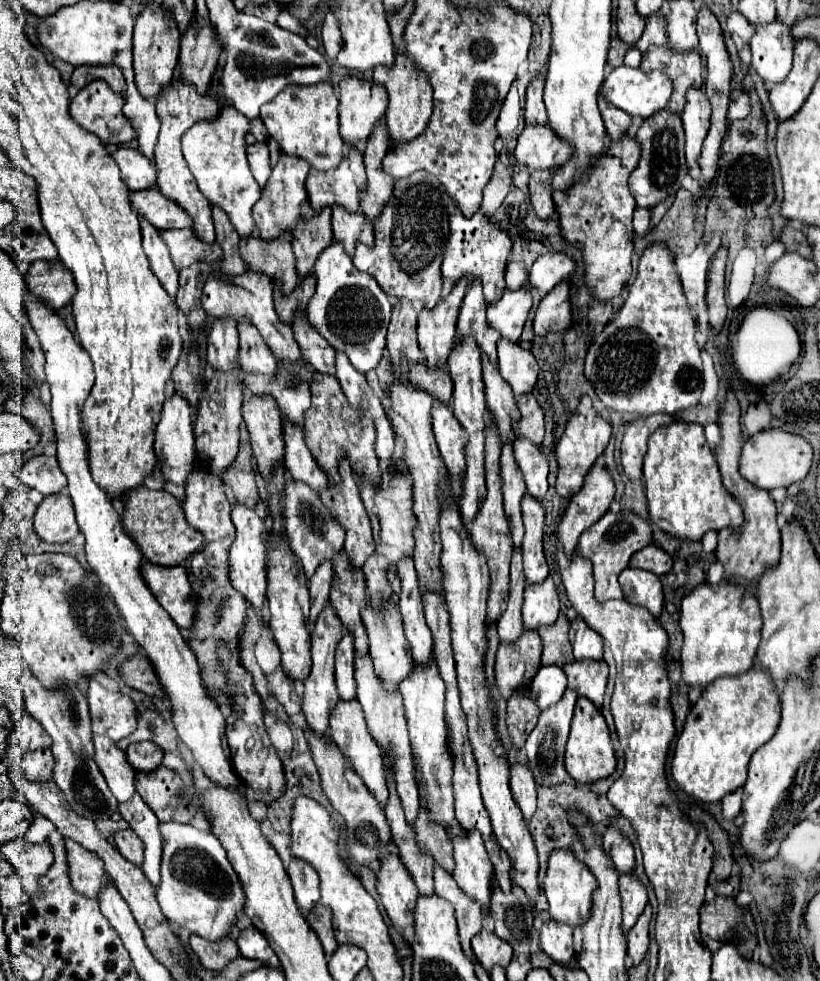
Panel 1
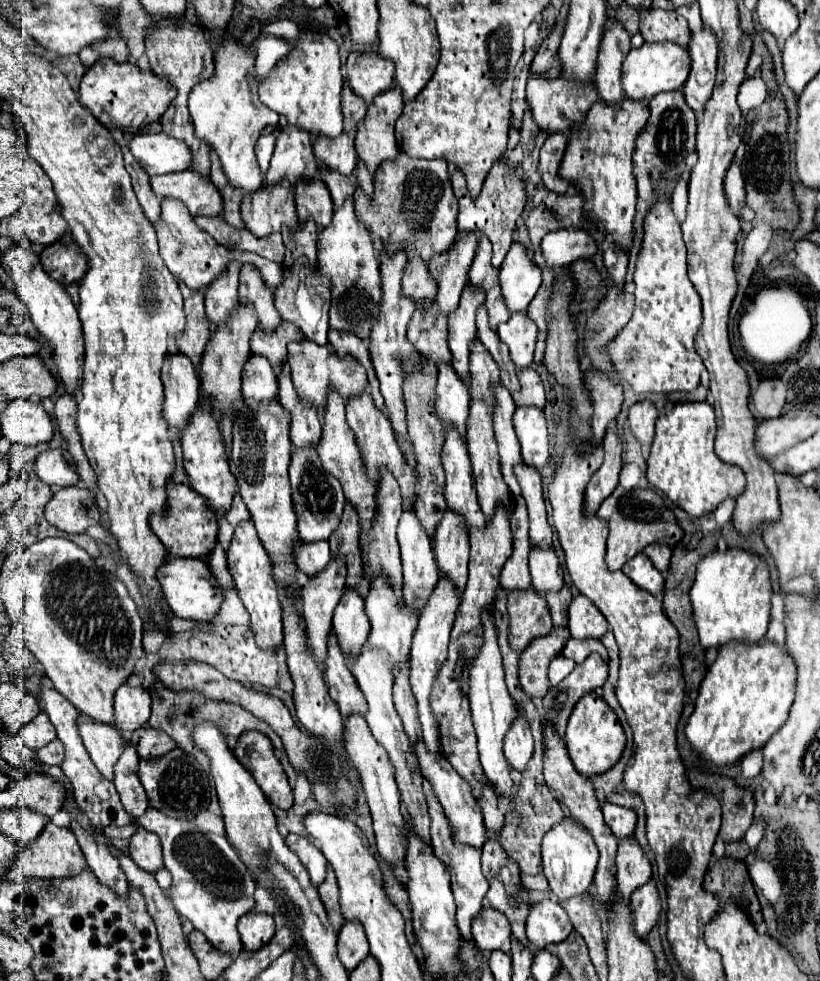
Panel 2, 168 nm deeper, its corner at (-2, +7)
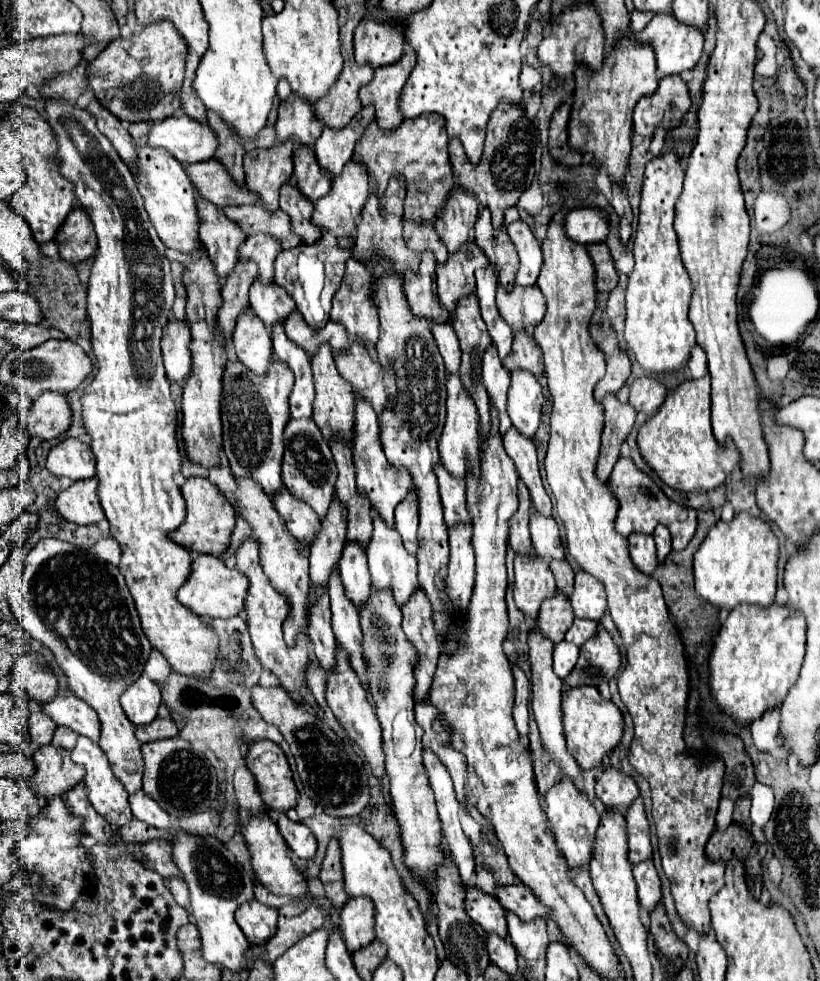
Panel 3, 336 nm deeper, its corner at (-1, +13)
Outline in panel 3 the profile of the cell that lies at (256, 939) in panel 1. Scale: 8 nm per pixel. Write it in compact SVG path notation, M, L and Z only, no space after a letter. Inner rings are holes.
M251 900L251 902L243 904L243 906L235 912L235 920L237 920L237 924L241 926L243 934L247 936L247 940L249 940L251 944L257 944L257 938L255 938L255 934L253 934L255 926L257 926L257 924L267 924L269 930L271 930L271 934L273 934L275 928L277 928L277 910L265 906L265 904L261 904L261 902L257 902L257 900Z

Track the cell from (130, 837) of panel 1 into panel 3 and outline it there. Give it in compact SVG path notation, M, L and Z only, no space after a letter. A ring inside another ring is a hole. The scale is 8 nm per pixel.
M153 840L143 846L143 864L147 868L159 872L163 878L171 878L171 876L183 878L183 874L179 872L179 868L173 862L171 844L165 840Z

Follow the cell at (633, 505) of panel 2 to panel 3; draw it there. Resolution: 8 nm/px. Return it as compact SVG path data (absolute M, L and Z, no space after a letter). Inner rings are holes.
M619 458L615 468L613 468L613 474L609 478L609 486L611 490L615 492L615 496L619 498L619 514L617 514L617 522L615 522L615 528L619 534L623 534L625 538L631 534L631 532L647 532L647 534L653 534L655 526L657 524L663 524L669 528L671 536L673 536L673 550L683 550L689 540L693 538L695 534L695 528L697 528L697 514L693 508L685 508L685 506L679 506L675 504L673 500L669 500L661 488L653 482L653 478L645 472L641 472L635 462L631 458Z

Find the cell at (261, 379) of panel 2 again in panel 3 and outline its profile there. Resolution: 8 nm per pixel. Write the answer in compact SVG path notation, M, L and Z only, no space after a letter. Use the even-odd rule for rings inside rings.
M251 306L243 316L239 316L239 324L235 326L233 336L237 358L253 372L265 374L271 362L271 334L269 328L263 328L259 320L255 320L255 314L251 312Z

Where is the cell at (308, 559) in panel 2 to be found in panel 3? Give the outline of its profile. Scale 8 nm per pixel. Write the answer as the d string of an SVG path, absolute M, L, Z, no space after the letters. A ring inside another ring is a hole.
M283 488L283 492L275 496L273 504L275 504L275 510L285 518L289 532L301 544L315 538L315 534L319 532L319 516L315 516L315 512L311 512L311 508L303 504L303 500L295 500L295 496L291 496L287 488Z

